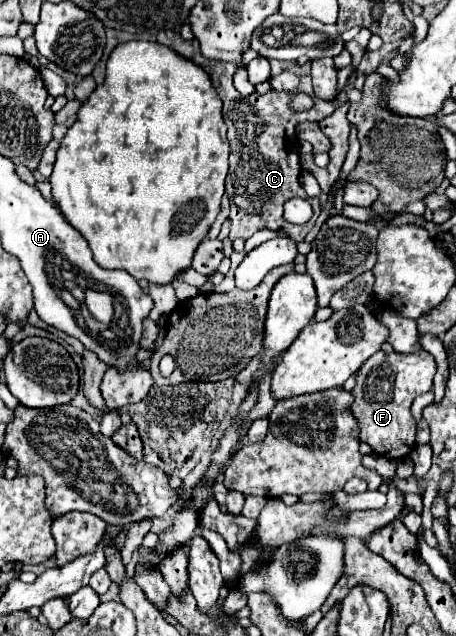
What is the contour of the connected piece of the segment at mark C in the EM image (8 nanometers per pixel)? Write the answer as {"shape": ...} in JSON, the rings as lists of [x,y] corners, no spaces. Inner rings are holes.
{"shape":[[[160,31],[158,33],[158,43],[170,47],[178,55],[194,61],[198,67],[202,67],[210,79],[212,85],[216,87],[218,95],[224,101],[224,121],[228,127],[228,139],[230,139],[230,171],[226,177],[226,195],[230,197],[230,219],[232,219],[232,229],[230,229],[230,239],[242,237],[248,239],[260,229],[284,229],[292,237],[292,241],[300,243],[304,241],[306,233],[314,227],[316,217],[320,213],[318,199],[312,197],[310,205],[314,209],[312,219],[306,225],[292,225],[282,217],[282,205],[292,199],[292,197],[304,197],[308,199],[306,191],[300,185],[300,143],[296,137],[296,127],[304,121],[320,121],[328,117],[336,107],[334,103],[322,101],[314,95],[312,91],[312,81],[310,75],[300,77],[300,91],[306,91],[314,99],[312,111],[304,113],[294,113],[288,107],[288,101],[292,93],[278,93],[278,91],[268,91],[266,95],[254,93],[250,97],[240,97],[240,93],[232,85],[232,77],[236,71],[236,65],[228,61],[210,61],[202,57],[198,41],[184,41],[180,33],[176,31]]]}

